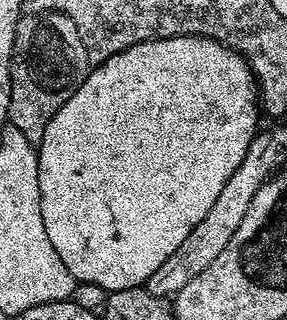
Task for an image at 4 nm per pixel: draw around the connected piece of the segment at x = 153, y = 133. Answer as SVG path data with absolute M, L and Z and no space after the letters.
M180 35L166 39L143 41L139 45L131 45L131 49L123 49L123 53L110 55L104 60L102 67L94 66L89 76L79 85L77 92L51 117L47 125L47 133L43 133L43 141L37 147L39 161L39 193L41 194L41 212L43 225L47 229L47 237L51 237L51 245L55 245L55 253L59 253L59 261L67 265L67 269L77 278L78 284L93 283L105 293L126 291L132 287L148 284L151 273L167 261L175 252L181 250L183 241L191 233L223 187L243 161L254 136L258 134L257 115L259 116L259 91L255 86L253 72L242 56L230 47L224 47L214 39L204 39L201 35Z

